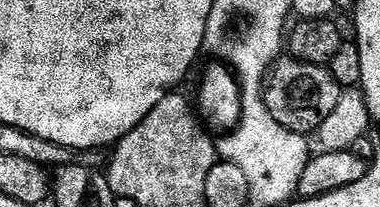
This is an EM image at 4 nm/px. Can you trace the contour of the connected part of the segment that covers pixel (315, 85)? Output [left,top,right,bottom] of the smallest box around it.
[263,58,343,134]

